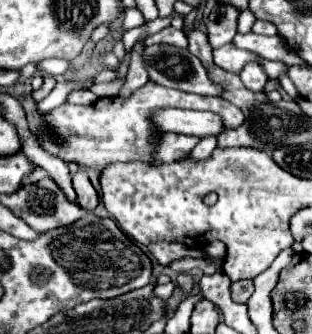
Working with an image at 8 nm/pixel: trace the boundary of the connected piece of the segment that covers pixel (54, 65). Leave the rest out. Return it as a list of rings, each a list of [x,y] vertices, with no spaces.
[[[48,58],[48,60],[42,60],[40,64],[36,64],[36,68],[42,72],[42,74],[48,74],[48,76],[60,76],[68,70],[68,60],[58,60],[58,58]]]

